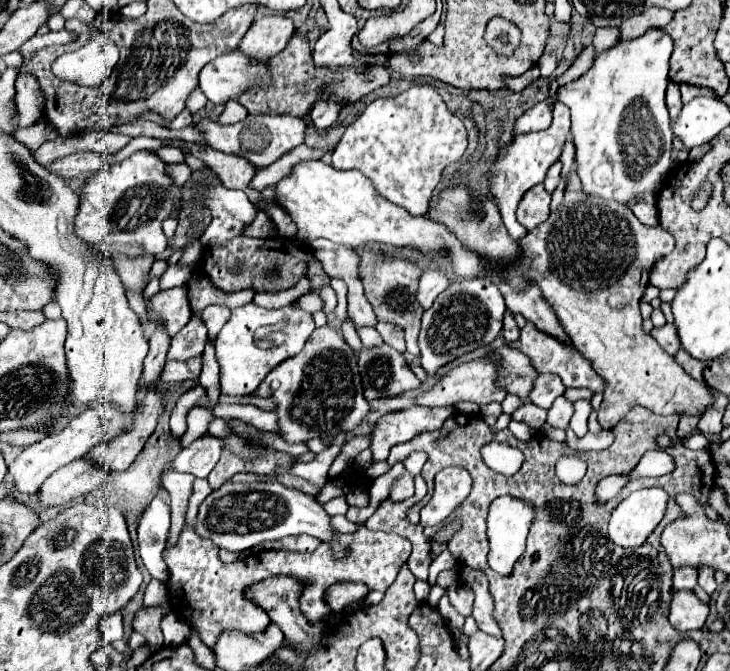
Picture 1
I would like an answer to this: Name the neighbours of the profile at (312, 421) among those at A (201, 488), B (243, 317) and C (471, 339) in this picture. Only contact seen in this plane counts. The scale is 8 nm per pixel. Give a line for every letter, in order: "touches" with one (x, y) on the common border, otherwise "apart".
A: apart
B: touches (283, 361)
C: apart

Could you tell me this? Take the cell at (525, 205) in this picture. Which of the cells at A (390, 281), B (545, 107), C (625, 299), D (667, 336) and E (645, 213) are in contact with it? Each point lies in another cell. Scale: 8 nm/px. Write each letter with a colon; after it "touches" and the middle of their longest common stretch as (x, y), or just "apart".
A: apart
B: apart
C: touches (540, 223)
D: apart
E: apart

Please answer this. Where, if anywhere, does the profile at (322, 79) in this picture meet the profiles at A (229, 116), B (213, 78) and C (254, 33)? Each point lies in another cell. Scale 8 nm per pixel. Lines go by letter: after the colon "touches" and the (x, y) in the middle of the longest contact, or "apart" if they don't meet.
A: touches (243, 105)
B: touches (261, 86)
C: touches (286, 45)

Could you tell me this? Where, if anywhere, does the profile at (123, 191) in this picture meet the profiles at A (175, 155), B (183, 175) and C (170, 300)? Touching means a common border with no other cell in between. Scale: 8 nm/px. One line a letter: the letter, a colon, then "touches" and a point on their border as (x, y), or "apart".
A: touches (160, 158)
B: touches (172, 177)
C: apart

